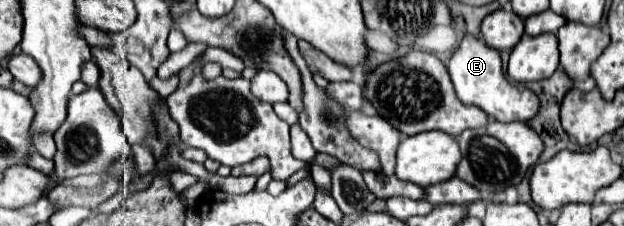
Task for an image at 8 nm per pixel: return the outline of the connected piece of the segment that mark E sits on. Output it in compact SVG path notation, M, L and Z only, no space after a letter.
M465 36L461 46L453 52L447 64L449 76L455 84L455 92L463 104L485 110L499 122L527 122L539 112L539 98L533 90L509 84L501 70L501 56L495 48L489 48L475 36Z

